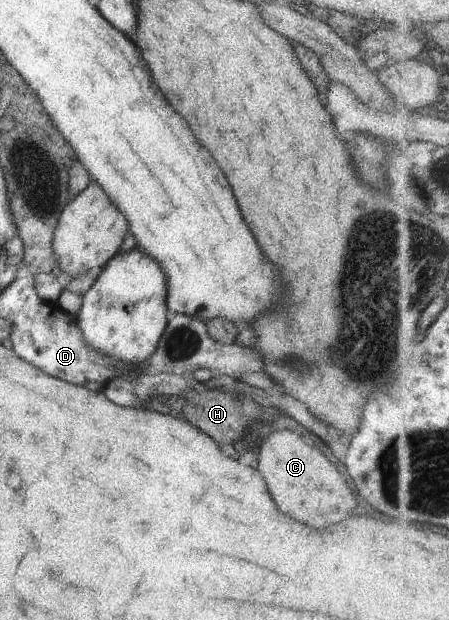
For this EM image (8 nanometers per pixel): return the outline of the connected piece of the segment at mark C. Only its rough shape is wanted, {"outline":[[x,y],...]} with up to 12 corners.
{"outline":[[271,432],[257,470],[277,508],[321,530],[357,504],[317,448]]}

